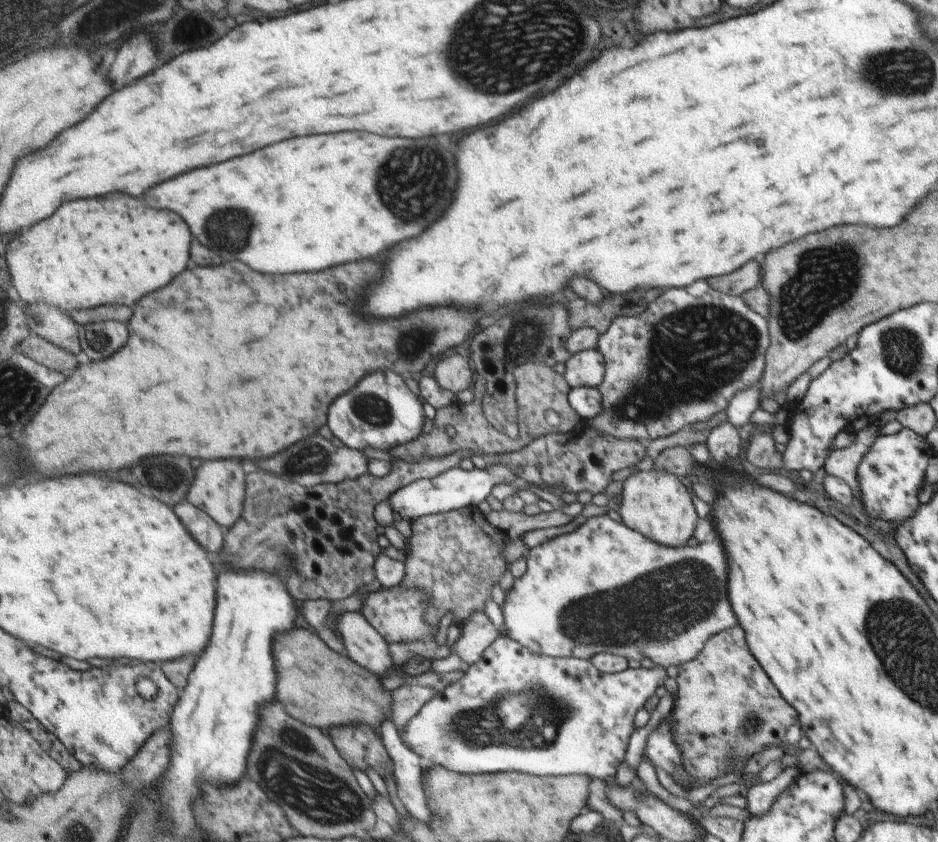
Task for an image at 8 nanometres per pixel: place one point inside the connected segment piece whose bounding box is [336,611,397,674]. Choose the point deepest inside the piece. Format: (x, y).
(366, 646)

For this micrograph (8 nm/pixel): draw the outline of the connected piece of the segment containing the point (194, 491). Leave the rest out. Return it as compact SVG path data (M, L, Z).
M216 460L206 462L196 476L195 483L189 492L192 503L203 508L227 530L240 524L247 502L247 476L249 468L242 466L240 460Z

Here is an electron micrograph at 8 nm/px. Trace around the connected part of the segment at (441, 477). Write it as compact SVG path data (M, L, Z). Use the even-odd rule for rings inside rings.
M488 464L487 470L474 468L472 471L454 467L442 472L434 478L419 478L395 493L392 493L387 500L394 512L398 512L404 520L413 521L426 514L438 514L449 510L458 510L464 506L477 507L480 502L486 500L492 494L492 488L497 484L510 484L516 479L517 471L512 471L504 465Z

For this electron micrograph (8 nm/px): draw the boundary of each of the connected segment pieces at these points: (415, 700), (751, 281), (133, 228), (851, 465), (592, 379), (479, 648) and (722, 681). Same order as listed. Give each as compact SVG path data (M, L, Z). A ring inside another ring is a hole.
M410 684L402 685L389 693L391 696L391 718L401 738L406 723L418 713L425 705L425 702L432 699L437 692L431 687Z
M754 260L750 264L744 264L742 268L737 268L730 275L708 280L707 283L718 292L740 297L761 284L762 279L762 260Z
M118 192L106 198L90 198L64 204L64 208L56 212L56 216L48 218L44 224L38 224L38 262L36 262L36 228L32 228L32 234L26 234L24 240L22 236L18 236L10 244L8 266L18 294L28 306L46 303L70 312L104 305L126 304L132 307L146 294L168 286L178 274L190 268L190 264L193 264L190 258L192 240L194 240L192 230L180 214L170 210L152 210L142 200Z
M879 424L867 425L862 430L855 432L855 435L856 439L850 446L831 452L824 470L828 475L834 475L846 481L851 486L855 503L861 504L862 497L860 496L857 468L864 454L868 452L872 443L880 435Z
M598 348L578 351L565 362L562 376L569 387L597 388L606 376L606 358Z
M474 611L461 629L462 634L451 648L463 660L465 668L478 661L486 648L500 636L500 631L484 611Z
M740 624L712 635L695 659L680 664L675 679L678 691L671 710L671 736L683 758L683 768L691 780L695 781L694 787L708 786L716 789L736 779L736 772L731 772L730 768L735 761L742 758L748 761L757 752L780 747L788 732L792 732L796 724L801 724L797 708L788 704L771 677L764 672L763 665L751 652L746 632Z

